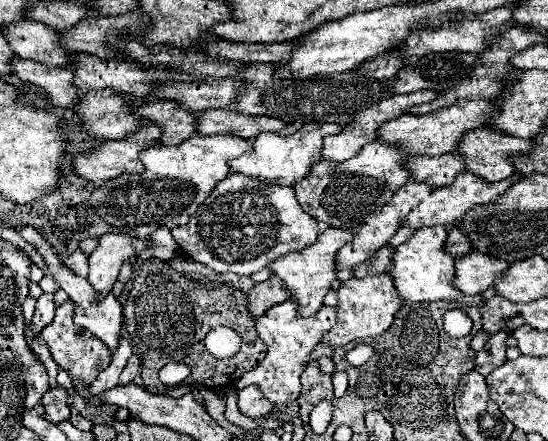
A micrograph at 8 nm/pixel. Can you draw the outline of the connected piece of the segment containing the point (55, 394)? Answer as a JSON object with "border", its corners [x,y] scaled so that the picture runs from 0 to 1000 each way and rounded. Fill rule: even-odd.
{"border":[[[100,875],[89,880],[78,902],[75,916],[82,921],[82,948],[89,957],[111,957],[111,952],[126,952],[126,916],[122,916],[122,884],[115,875]]]}

